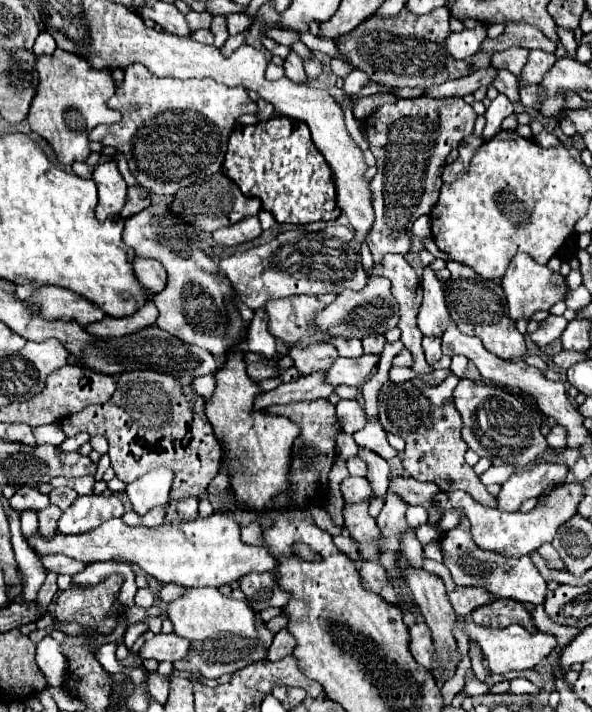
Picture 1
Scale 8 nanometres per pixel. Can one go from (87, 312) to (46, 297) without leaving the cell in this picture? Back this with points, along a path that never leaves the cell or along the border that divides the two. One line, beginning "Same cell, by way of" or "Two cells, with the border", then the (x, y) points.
Same cell, by way of (67, 309)

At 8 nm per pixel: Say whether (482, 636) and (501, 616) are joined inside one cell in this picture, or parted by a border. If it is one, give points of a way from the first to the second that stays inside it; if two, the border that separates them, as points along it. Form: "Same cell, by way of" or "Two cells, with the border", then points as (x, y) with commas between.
Two cells, with the border (469, 617), (474, 623), (488, 627), (506, 628), (508, 625), (518, 624), (525, 627), (530, 633), (537, 631)

